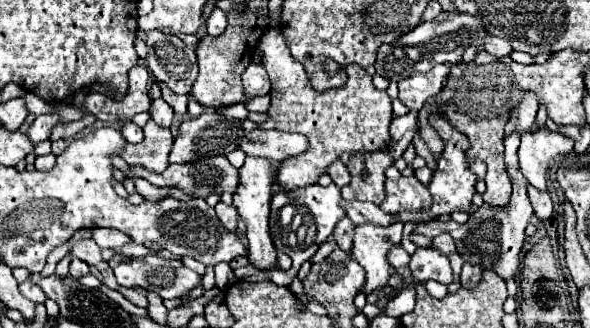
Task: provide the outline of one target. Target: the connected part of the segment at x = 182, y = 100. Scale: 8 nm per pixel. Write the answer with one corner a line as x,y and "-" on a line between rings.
165,83
161,87
161,93
163,93
163,99
173,107
175,113
181,113
185,115
187,113
187,103
189,103
189,95
175,95

